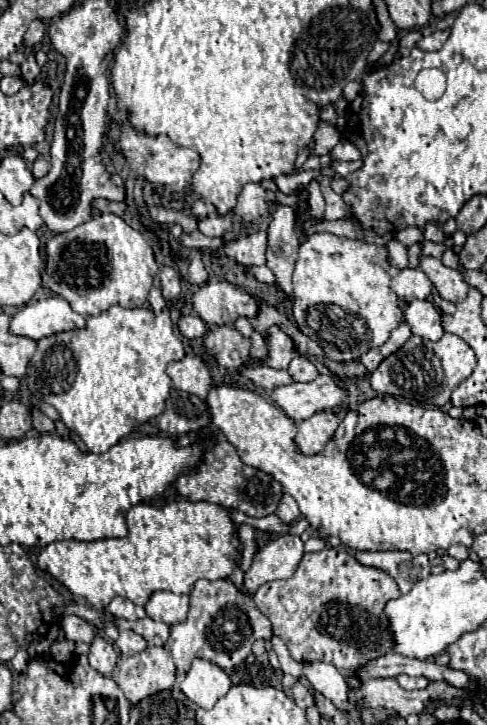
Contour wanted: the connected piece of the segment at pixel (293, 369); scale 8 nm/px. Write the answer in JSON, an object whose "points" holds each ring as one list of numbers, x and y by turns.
{"points":[[295,356,287,370,289,370,289,376,293,378,293,382,313,382,319,376,313,362,309,362,305,356]]}

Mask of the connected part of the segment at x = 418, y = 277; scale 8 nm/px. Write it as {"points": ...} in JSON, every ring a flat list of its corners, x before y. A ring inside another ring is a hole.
{"points":[[405,268,391,280,391,290,403,302,409,302,413,298,425,300,431,294,433,284,419,268,415,268,415,270,413,268]]}

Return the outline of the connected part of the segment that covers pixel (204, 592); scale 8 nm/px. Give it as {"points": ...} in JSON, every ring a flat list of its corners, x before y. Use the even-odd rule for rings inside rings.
{"points":[[197,580,191,592,187,620,171,626,165,648,171,652,179,674,185,674,195,658,203,658,223,670,231,670,251,654,251,646,255,640,269,640,271,636,271,622,255,608,253,598,241,594,233,582]]}

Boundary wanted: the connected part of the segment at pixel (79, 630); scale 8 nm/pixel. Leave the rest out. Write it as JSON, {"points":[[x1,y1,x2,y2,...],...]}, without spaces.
{"points":[[65,616,61,626,63,626,63,632,65,632,65,638,71,640,71,642,91,644,93,636,97,634,97,630,93,626,89,626,85,620,81,620,77,616]]}

